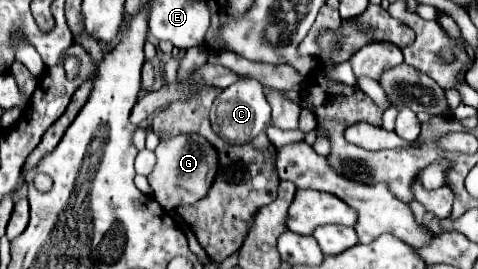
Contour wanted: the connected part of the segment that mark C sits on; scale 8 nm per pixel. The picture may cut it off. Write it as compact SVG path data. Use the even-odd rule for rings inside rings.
M244 76L232 86L224 88L212 106L210 120L212 120L214 132L220 134L220 138L224 138L226 142L232 142L232 144L250 142L266 128L266 122L270 120L270 106L264 94L264 86L256 78Z

